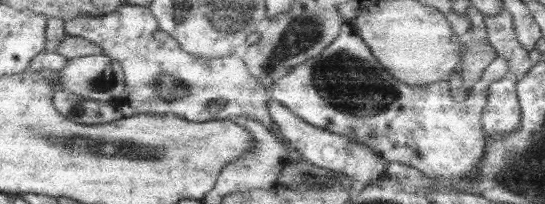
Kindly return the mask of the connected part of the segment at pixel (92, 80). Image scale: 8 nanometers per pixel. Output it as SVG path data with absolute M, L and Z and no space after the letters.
M105 55L68 59L68 64L59 72L60 80L52 85L53 89L102 103L118 101L127 87L120 64Z

